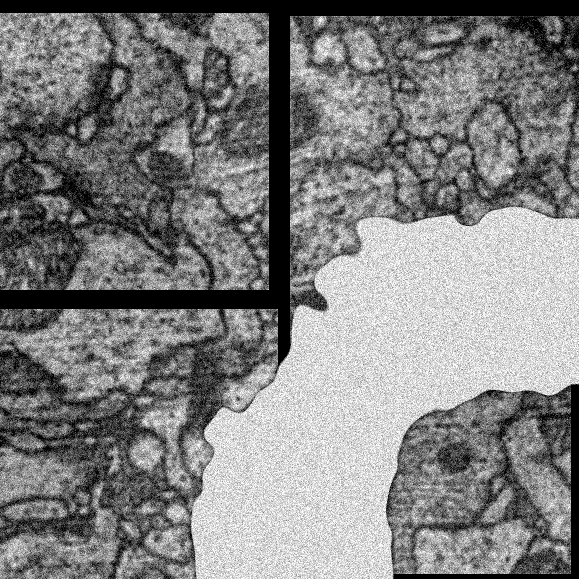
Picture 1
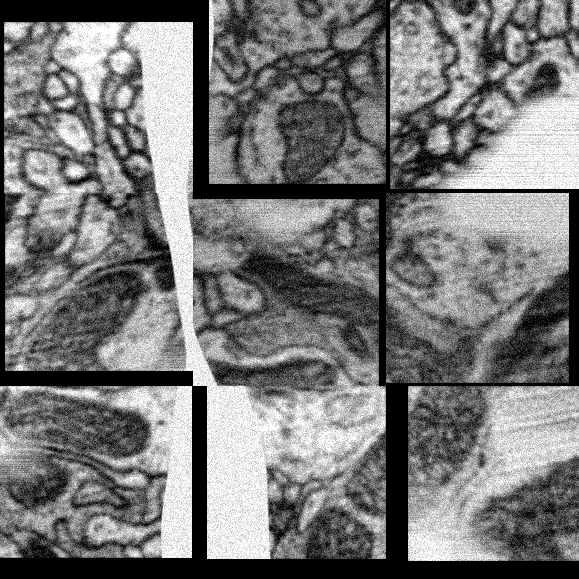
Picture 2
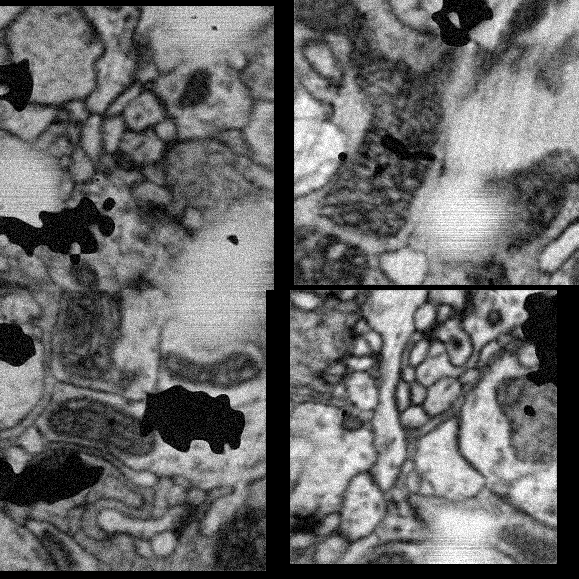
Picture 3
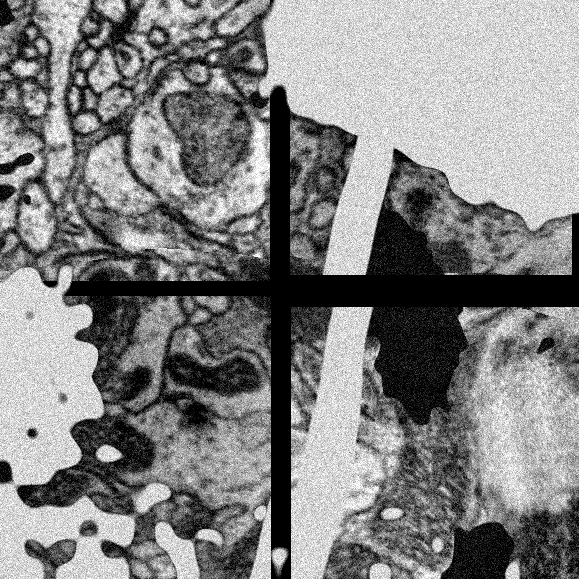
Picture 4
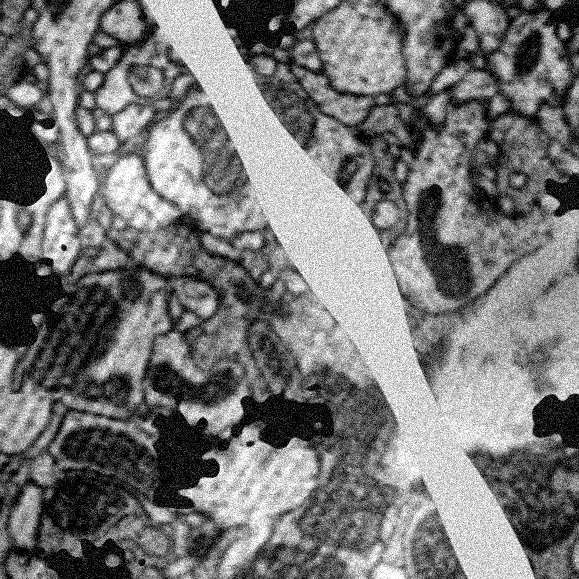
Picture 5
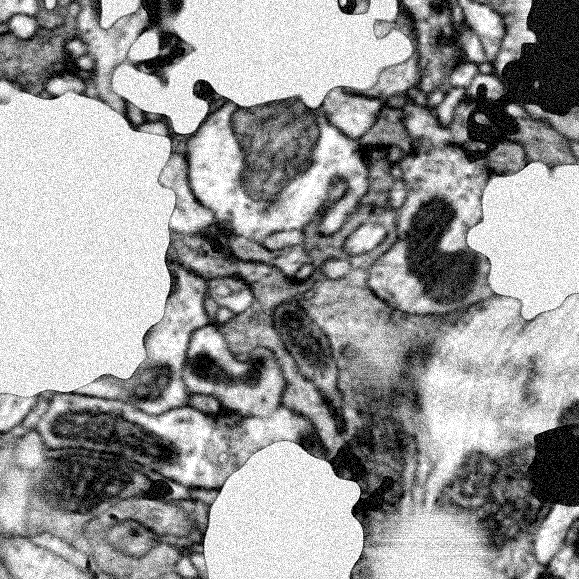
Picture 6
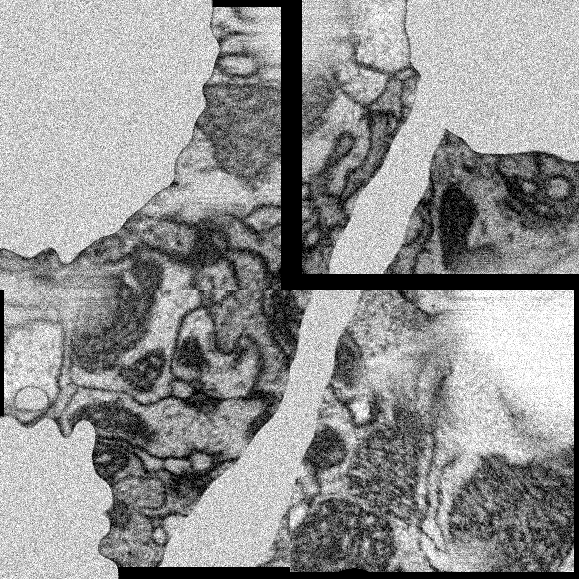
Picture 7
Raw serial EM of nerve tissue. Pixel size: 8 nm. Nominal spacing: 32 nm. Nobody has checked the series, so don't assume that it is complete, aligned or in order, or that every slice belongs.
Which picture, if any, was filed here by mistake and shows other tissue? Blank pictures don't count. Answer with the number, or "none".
1

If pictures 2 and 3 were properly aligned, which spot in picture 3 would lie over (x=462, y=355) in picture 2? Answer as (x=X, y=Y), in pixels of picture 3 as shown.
(x=441, y=65)

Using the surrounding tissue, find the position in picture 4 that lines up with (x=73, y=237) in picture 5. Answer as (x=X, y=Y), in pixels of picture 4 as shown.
(x=49, y=214)

